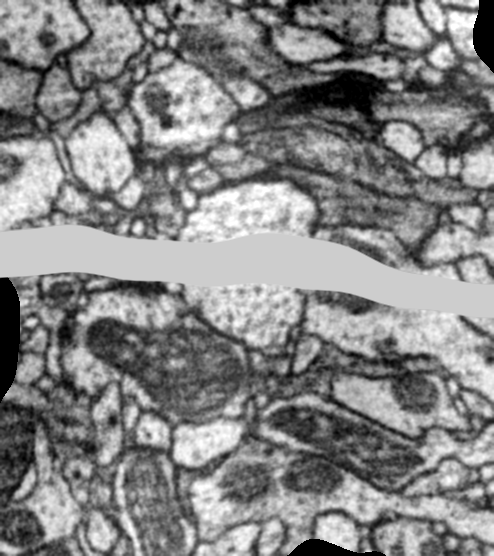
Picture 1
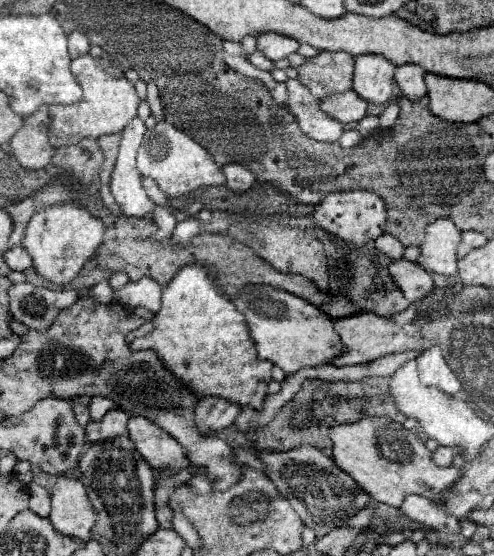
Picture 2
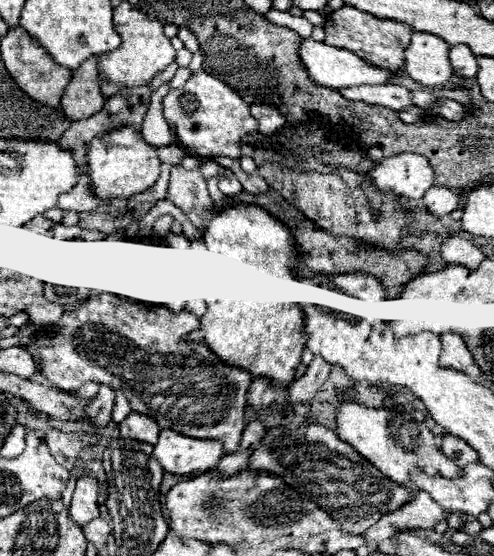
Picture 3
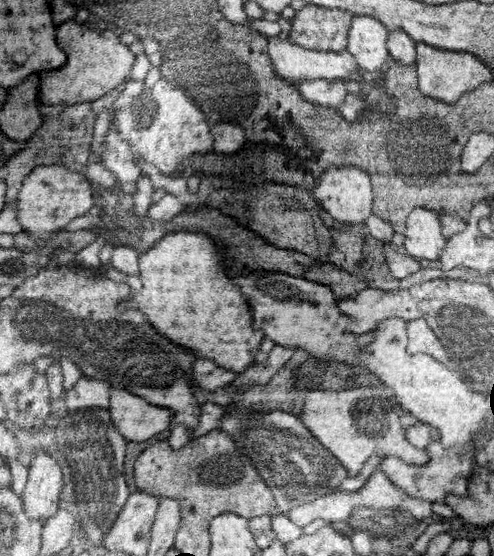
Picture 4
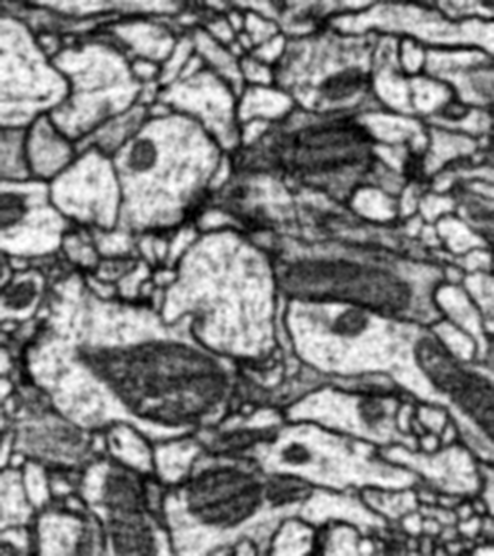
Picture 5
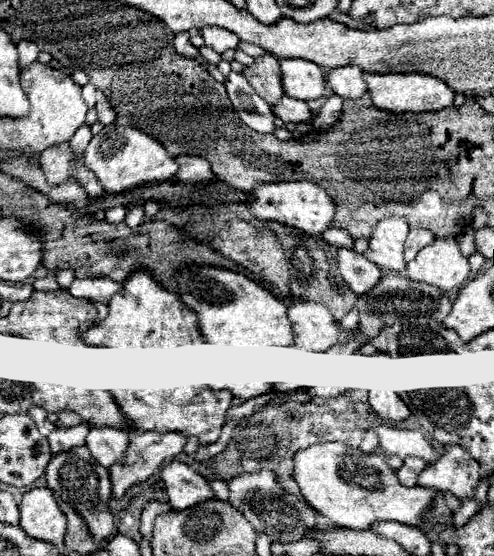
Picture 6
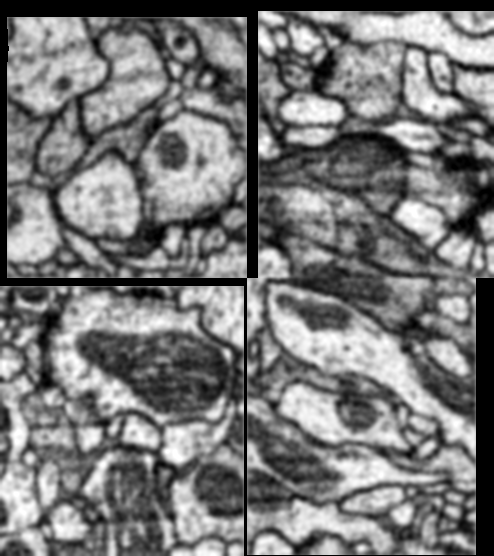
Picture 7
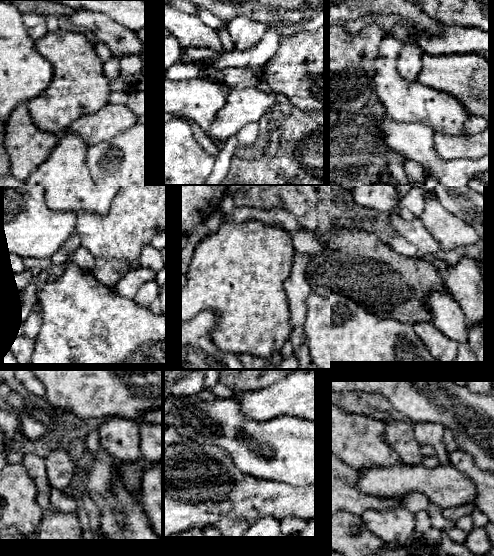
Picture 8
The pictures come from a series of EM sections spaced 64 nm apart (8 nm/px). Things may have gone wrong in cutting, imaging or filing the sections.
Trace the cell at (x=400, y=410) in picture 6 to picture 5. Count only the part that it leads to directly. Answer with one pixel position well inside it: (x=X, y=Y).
(x=459, y=344)

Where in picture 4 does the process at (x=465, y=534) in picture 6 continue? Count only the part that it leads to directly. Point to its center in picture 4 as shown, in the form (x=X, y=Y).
(x=492, y=499)

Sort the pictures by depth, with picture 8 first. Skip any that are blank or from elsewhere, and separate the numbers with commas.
8, 5, 7, 1, 3, 4, 2, 6

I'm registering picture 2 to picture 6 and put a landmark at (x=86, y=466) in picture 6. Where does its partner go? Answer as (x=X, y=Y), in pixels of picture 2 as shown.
(x=122, y=452)

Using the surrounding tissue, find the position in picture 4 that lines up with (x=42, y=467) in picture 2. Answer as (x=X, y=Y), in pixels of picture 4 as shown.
(x=16, y=434)

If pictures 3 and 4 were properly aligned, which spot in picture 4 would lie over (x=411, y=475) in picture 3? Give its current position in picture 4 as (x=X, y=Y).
(x=363, y=454)

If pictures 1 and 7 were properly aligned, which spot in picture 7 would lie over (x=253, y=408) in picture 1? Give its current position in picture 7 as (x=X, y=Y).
(x=233, y=419)

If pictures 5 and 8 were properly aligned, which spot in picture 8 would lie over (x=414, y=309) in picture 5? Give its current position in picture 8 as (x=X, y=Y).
(x=398, y=309)

